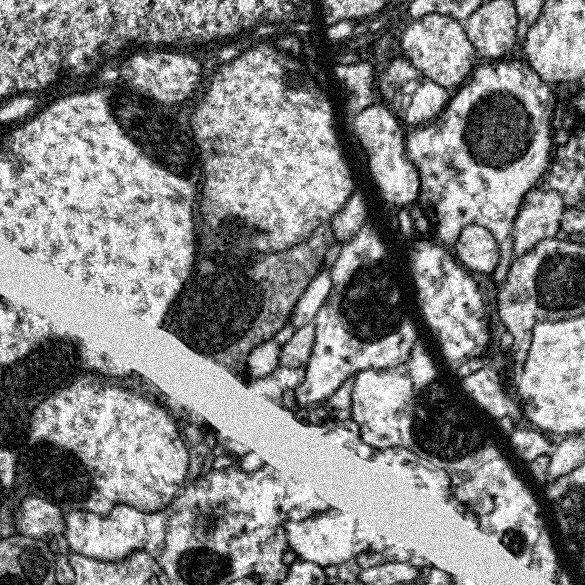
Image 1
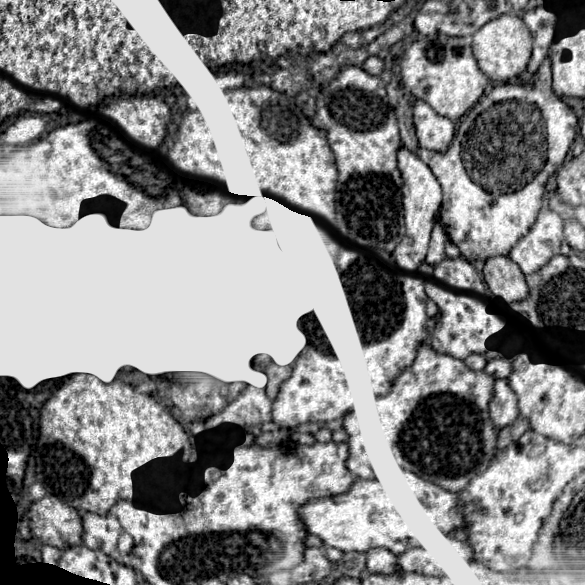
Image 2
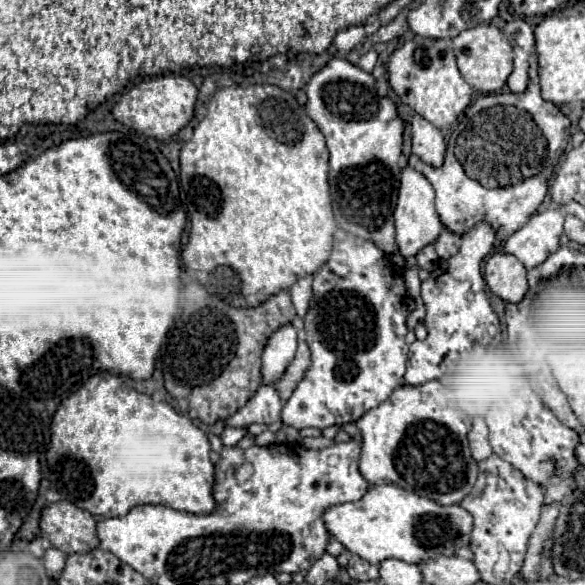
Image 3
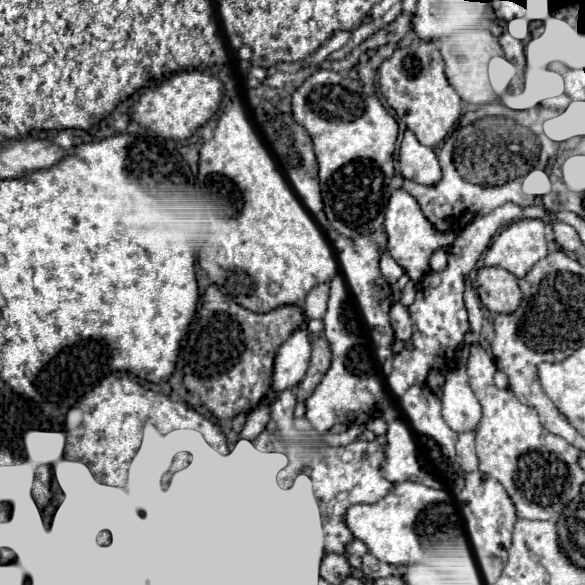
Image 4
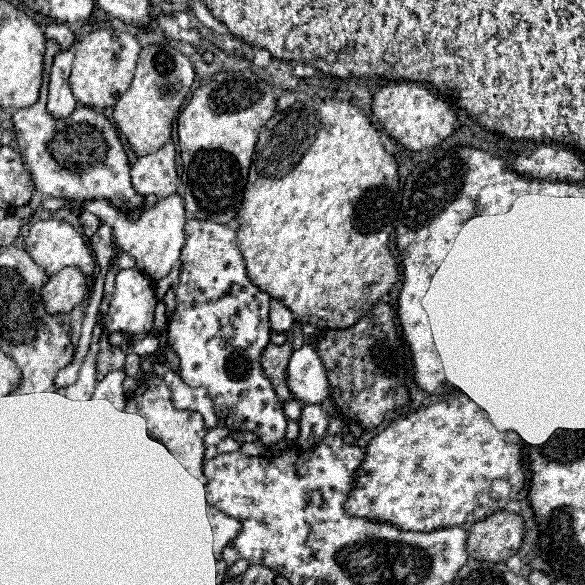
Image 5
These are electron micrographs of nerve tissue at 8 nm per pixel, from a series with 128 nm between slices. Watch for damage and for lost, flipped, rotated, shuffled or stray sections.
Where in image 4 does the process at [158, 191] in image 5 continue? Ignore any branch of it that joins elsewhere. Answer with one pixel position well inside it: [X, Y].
[418, 164]

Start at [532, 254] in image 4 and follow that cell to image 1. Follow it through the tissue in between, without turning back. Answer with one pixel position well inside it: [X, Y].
[539, 217]

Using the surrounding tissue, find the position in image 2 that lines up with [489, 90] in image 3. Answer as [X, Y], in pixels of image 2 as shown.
[503, 88]

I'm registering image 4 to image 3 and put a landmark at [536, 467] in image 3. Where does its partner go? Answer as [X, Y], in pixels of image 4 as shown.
[522, 473]

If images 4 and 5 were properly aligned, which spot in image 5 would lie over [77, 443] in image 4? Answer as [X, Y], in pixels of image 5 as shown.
[513, 446]

